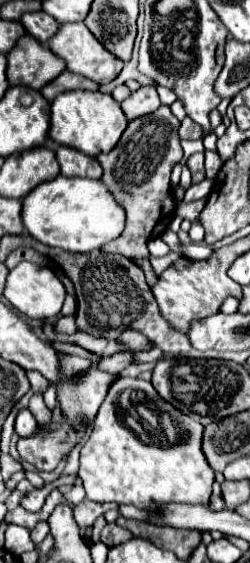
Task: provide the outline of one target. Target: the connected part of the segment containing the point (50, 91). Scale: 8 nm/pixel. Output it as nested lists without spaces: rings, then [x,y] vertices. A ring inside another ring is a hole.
[[[69,70],[61,72],[53,82],[49,82],[41,94],[45,96],[47,102],[53,102],[53,98],[61,92],[67,92],[67,90],[99,90],[99,84],[89,80],[89,78],[83,78],[83,76],[77,76]]]

